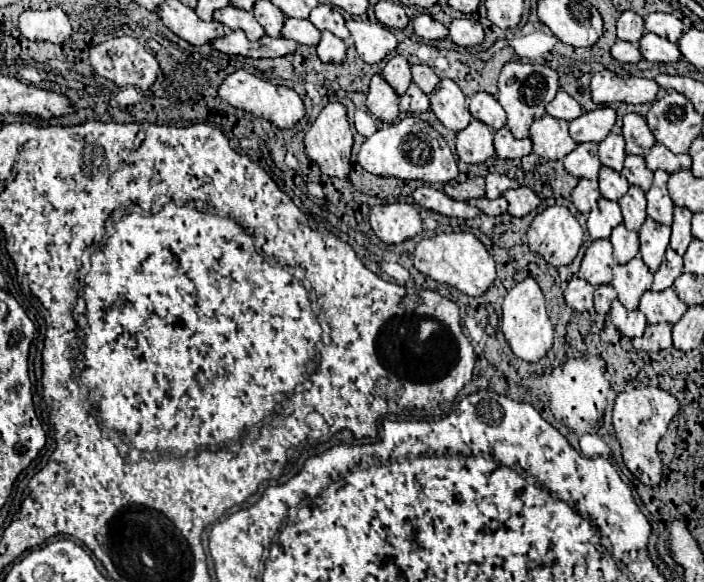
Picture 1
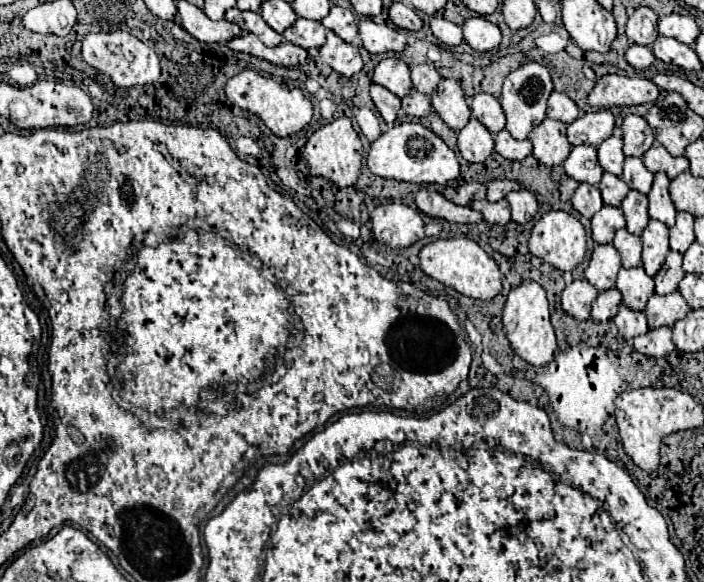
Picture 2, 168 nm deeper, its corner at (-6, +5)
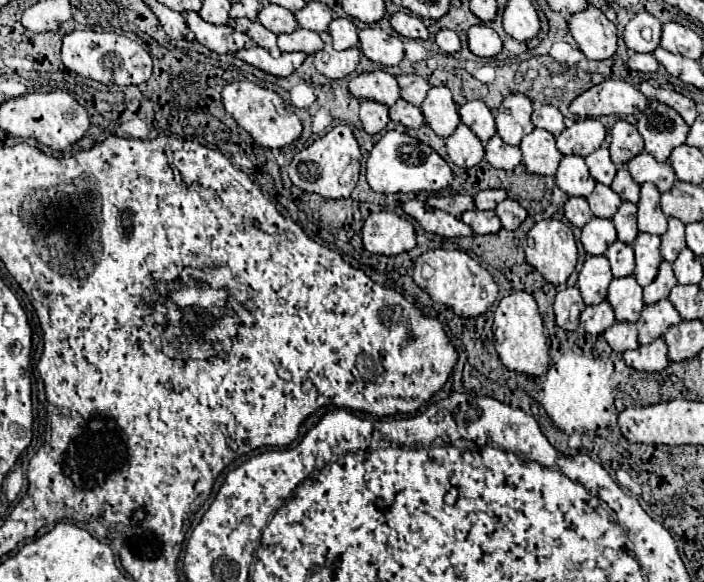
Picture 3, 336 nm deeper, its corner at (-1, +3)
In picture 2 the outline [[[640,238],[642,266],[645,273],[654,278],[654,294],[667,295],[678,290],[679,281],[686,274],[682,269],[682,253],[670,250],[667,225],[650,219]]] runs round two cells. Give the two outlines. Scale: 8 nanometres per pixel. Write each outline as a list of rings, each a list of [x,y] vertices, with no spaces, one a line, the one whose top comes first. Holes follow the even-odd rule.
[[[650,219],[640,238],[643,270],[649,277],[655,278],[669,254],[669,228],[664,223]]]
[[[669,250],[663,266],[661,266],[661,269],[659,269],[657,275],[655,275],[654,294],[667,295],[678,290],[679,281],[681,281],[685,275],[685,271],[682,269],[682,253]]]

